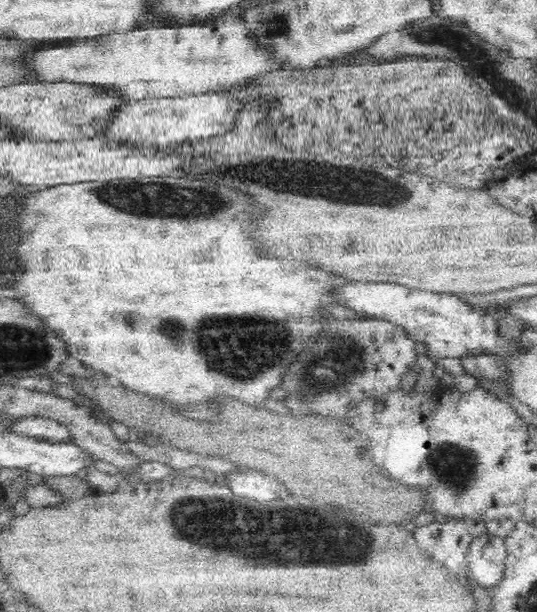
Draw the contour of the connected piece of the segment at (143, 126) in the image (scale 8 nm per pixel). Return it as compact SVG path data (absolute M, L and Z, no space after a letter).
M211 92L188 97L146 98L127 101L115 111L114 123L102 135L158 148L186 146L198 139L223 136L237 129L237 117L247 101L229 92Z

